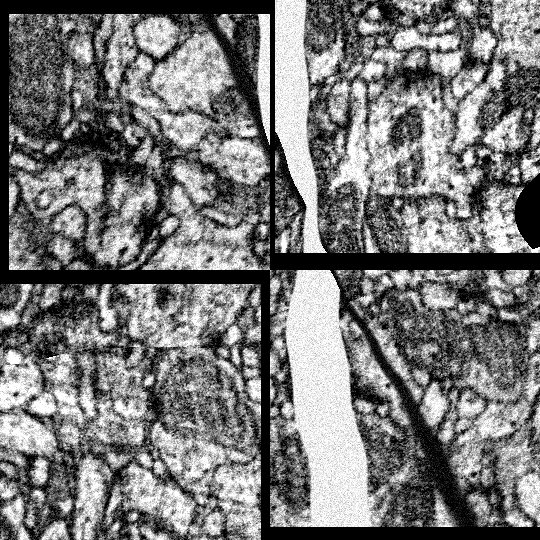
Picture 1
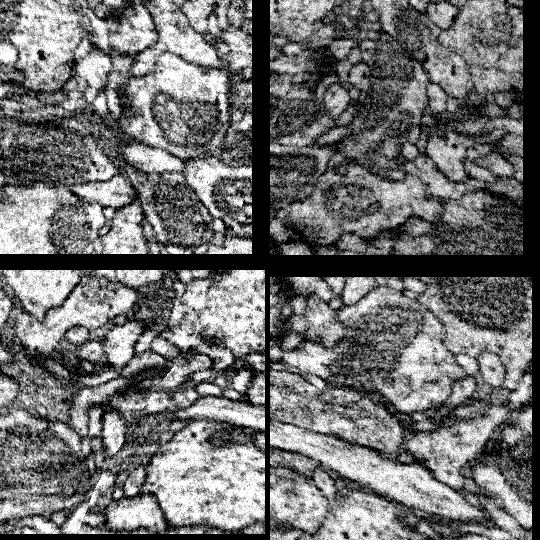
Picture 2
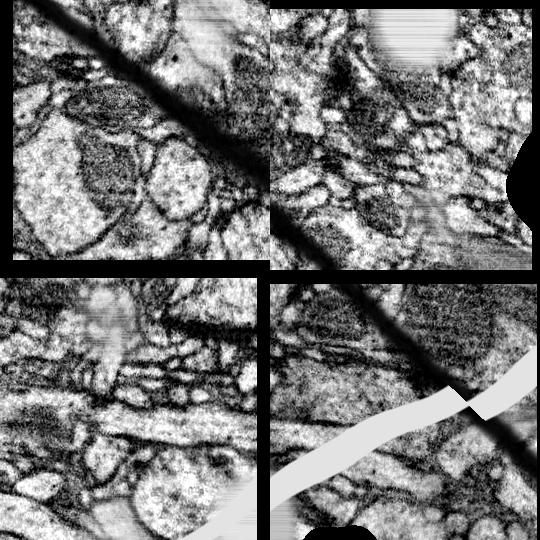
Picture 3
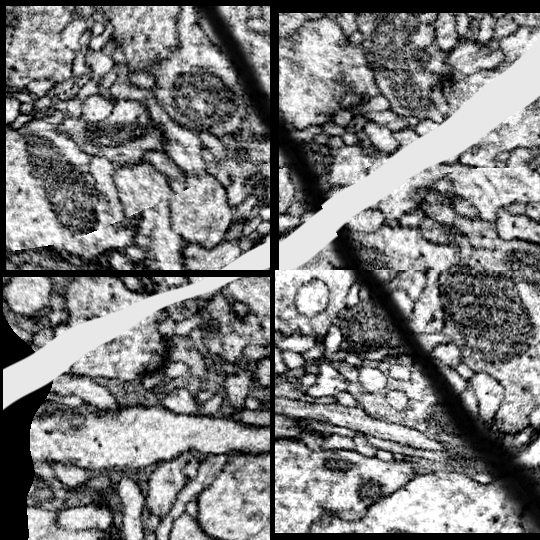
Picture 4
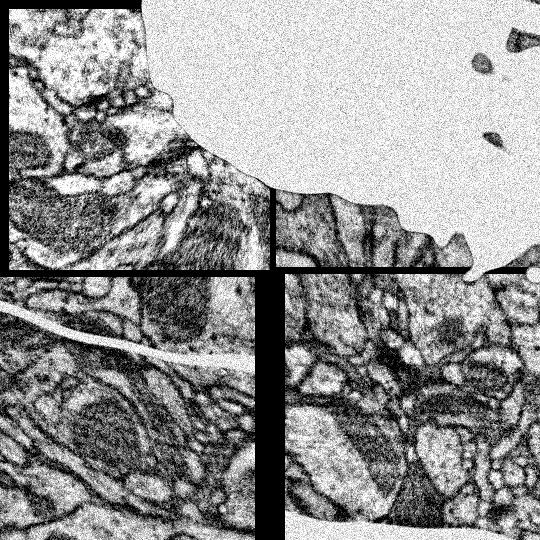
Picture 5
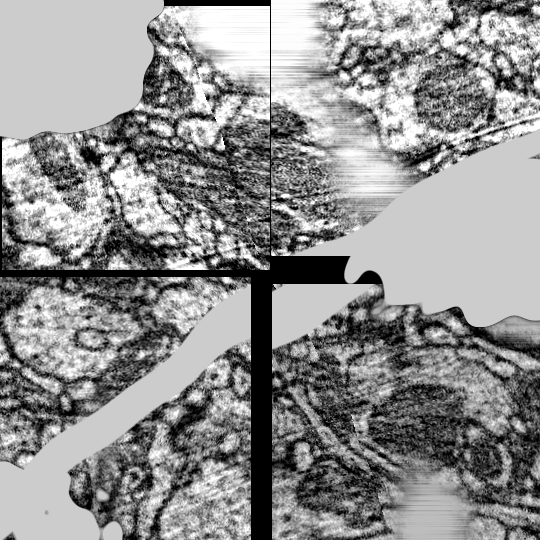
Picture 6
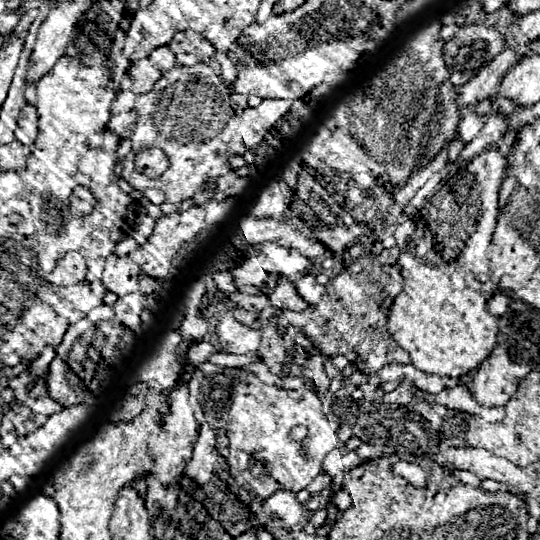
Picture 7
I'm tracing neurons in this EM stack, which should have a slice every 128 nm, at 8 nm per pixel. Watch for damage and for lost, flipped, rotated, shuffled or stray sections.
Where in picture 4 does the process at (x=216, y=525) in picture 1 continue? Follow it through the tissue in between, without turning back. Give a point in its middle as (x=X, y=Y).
(x=490, y=399)

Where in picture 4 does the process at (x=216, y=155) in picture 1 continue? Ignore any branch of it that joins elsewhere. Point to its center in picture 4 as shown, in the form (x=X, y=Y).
(x=202, y=216)

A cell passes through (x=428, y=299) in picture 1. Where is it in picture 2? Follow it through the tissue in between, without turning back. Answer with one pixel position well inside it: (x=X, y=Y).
(x=336, y=97)

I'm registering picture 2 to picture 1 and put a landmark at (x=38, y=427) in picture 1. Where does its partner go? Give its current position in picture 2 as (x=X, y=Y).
(x=351, y=516)

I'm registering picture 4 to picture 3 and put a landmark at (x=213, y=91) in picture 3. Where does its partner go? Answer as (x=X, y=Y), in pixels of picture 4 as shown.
(x=223, y=68)

